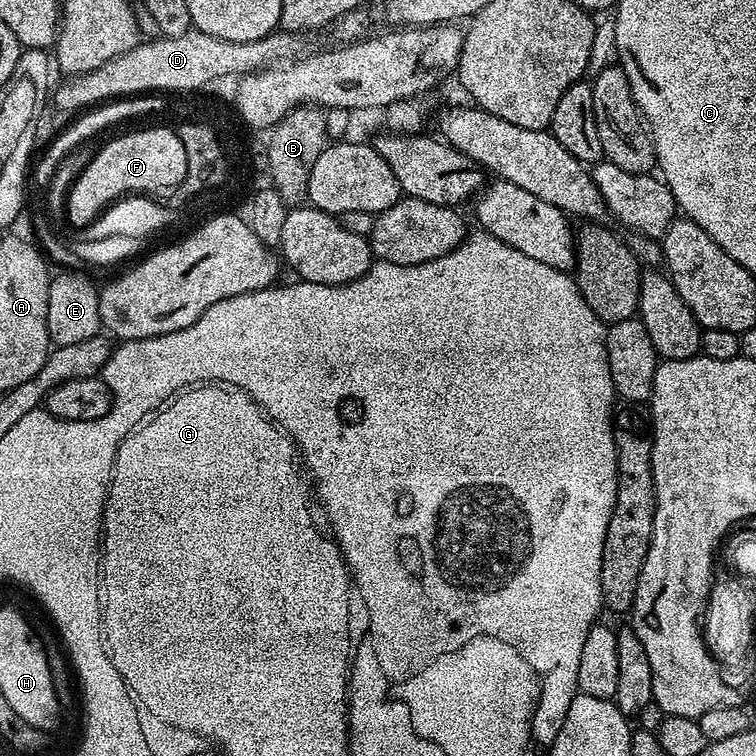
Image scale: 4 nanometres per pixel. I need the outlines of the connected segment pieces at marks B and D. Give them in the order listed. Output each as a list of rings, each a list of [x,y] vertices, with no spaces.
[[[315,106],[296,108],[288,112],[267,133],[268,172],[272,175],[270,184],[280,192],[288,206],[299,205],[307,197],[310,170],[314,170],[318,154],[322,154],[322,150],[330,143],[324,114],[325,109]]]
[[[277,30],[266,38],[254,42],[230,42],[226,38],[214,38],[214,34],[190,31],[181,36],[160,36],[159,39],[145,39],[130,50],[110,58],[98,70],[83,72],[81,76],[68,76],[51,93],[52,100],[60,112],[79,113],[117,98],[136,98],[141,88],[166,94],[169,87],[185,88],[202,86],[204,80],[223,72],[248,75],[270,68],[281,62],[299,57],[301,37],[295,32]]]

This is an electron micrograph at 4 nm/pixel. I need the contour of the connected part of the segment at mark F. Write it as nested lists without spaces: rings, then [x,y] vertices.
[[[152,127],[137,131],[129,136],[120,136],[117,140],[110,141],[101,152],[97,151],[80,176],[73,181],[68,191],[66,220],[76,230],[85,228],[110,204],[129,194],[158,194],[156,192],[164,192],[167,188],[176,190],[183,185],[186,178],[186,150],[182,150],[182,142],[173,129]]]

